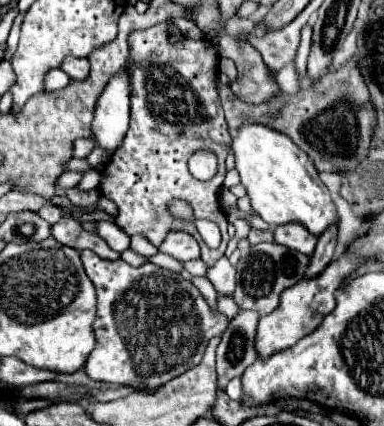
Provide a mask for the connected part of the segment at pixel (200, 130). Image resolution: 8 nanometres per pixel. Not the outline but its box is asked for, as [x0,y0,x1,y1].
[99,23,231,267]

